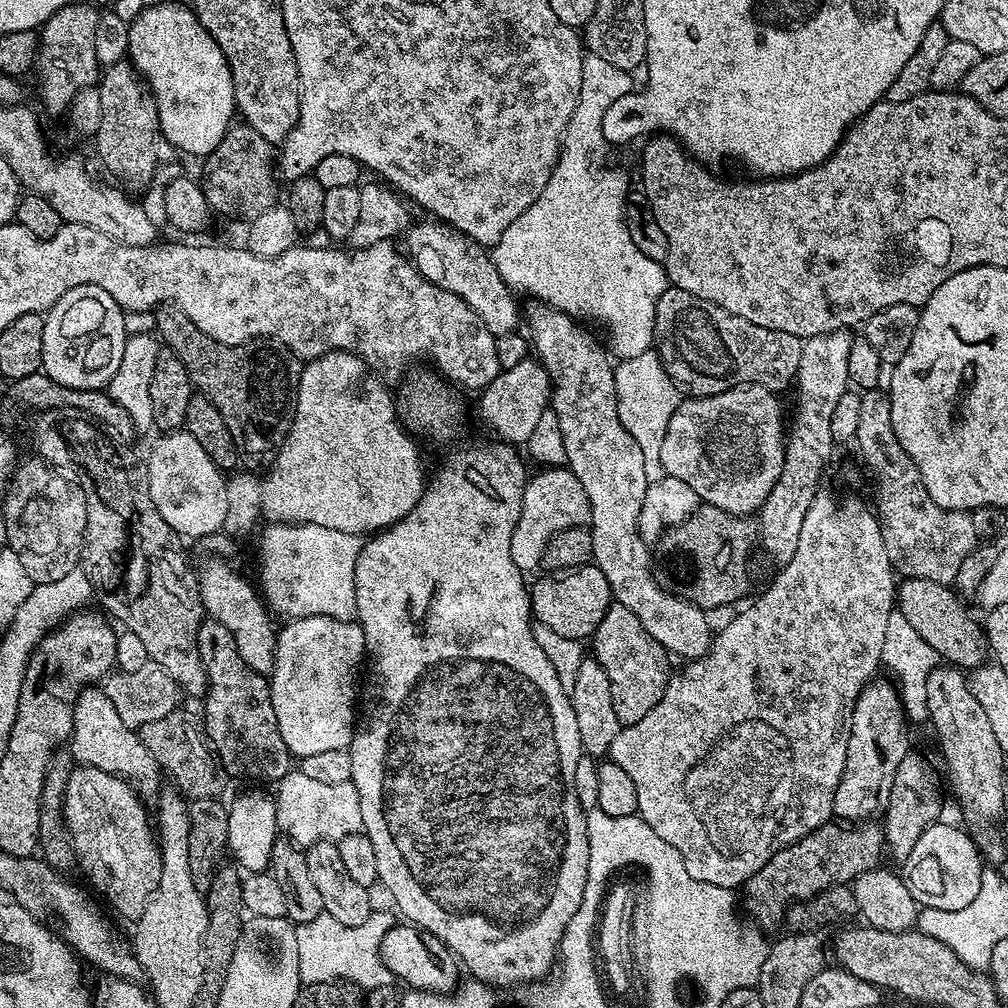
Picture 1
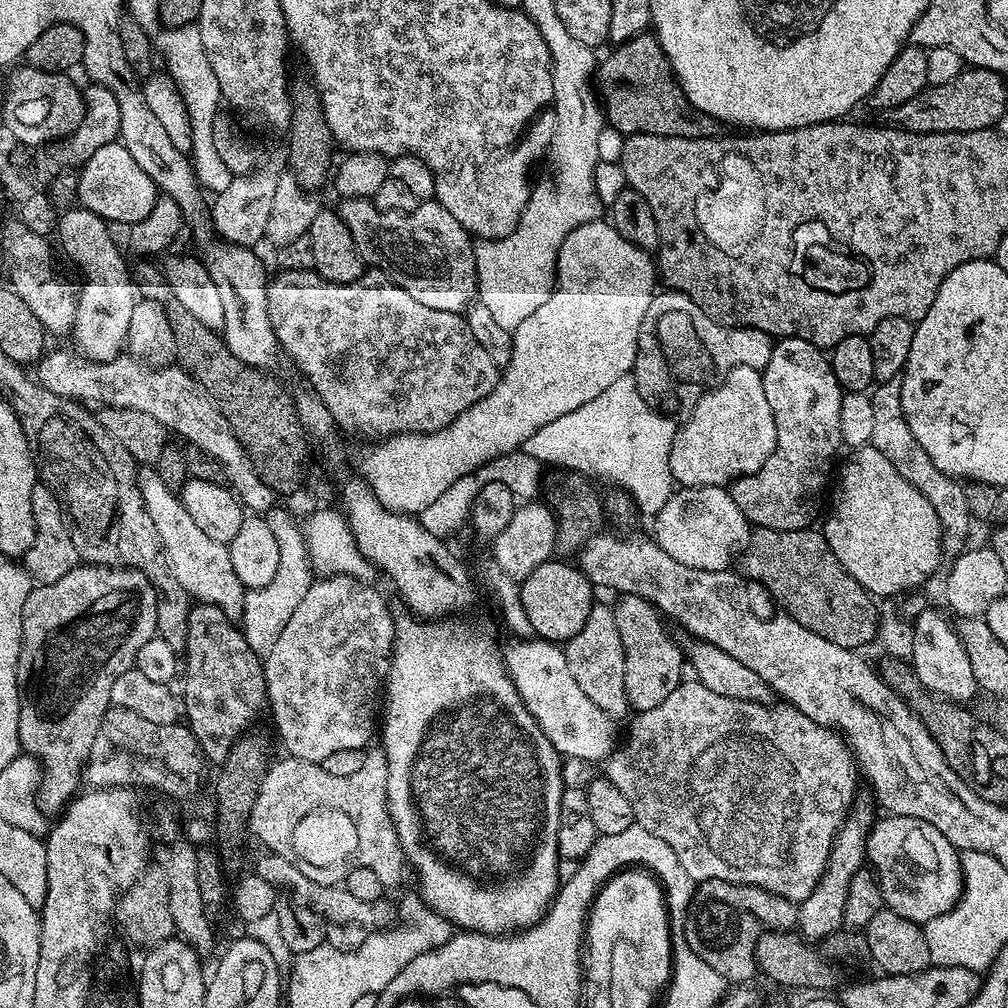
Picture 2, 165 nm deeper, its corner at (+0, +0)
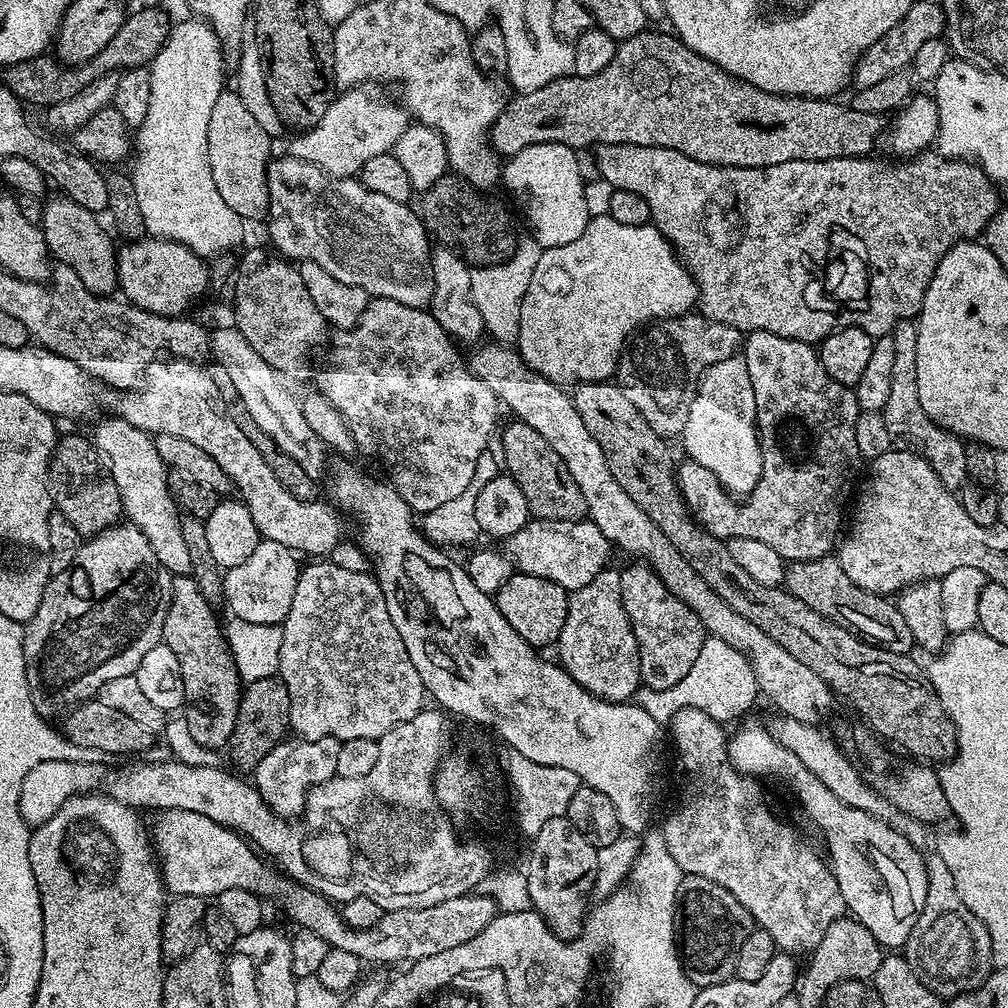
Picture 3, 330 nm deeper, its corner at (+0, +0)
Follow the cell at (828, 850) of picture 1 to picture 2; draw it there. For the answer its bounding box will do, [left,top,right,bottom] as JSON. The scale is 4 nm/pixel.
[684,880,797,986]

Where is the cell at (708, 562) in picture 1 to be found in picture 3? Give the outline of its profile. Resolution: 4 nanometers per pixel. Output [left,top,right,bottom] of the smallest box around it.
[783,555,913,654]

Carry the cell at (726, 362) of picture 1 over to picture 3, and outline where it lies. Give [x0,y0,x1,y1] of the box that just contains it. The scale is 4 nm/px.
[614,314,742,438]

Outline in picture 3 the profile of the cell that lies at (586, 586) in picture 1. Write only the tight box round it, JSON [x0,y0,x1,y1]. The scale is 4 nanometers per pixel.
[494,571,568,650]

